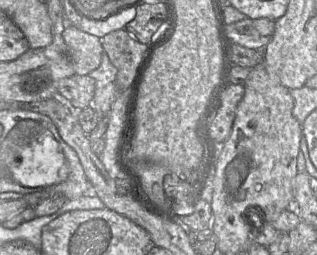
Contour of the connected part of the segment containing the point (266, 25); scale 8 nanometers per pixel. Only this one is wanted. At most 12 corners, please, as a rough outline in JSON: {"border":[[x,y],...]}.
{"border":[[245,18],[227,24],[233,44],[263,49],[275,21]]}

